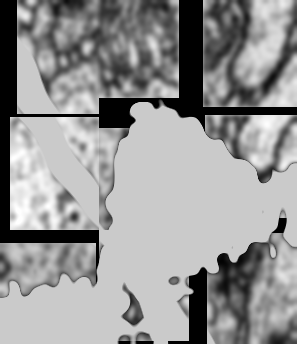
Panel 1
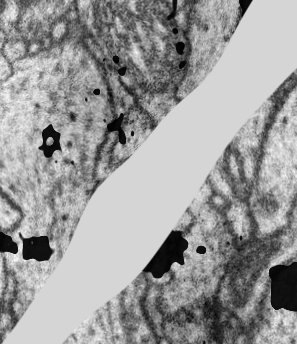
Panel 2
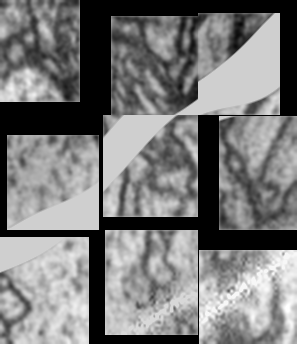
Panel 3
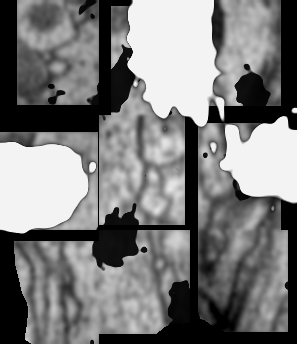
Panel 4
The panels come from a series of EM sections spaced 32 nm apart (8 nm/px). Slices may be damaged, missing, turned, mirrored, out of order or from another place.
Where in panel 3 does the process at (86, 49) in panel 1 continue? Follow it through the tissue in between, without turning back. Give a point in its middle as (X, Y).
(16, 53)

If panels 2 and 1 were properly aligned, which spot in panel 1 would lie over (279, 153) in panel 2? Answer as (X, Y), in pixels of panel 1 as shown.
(280, 95)

